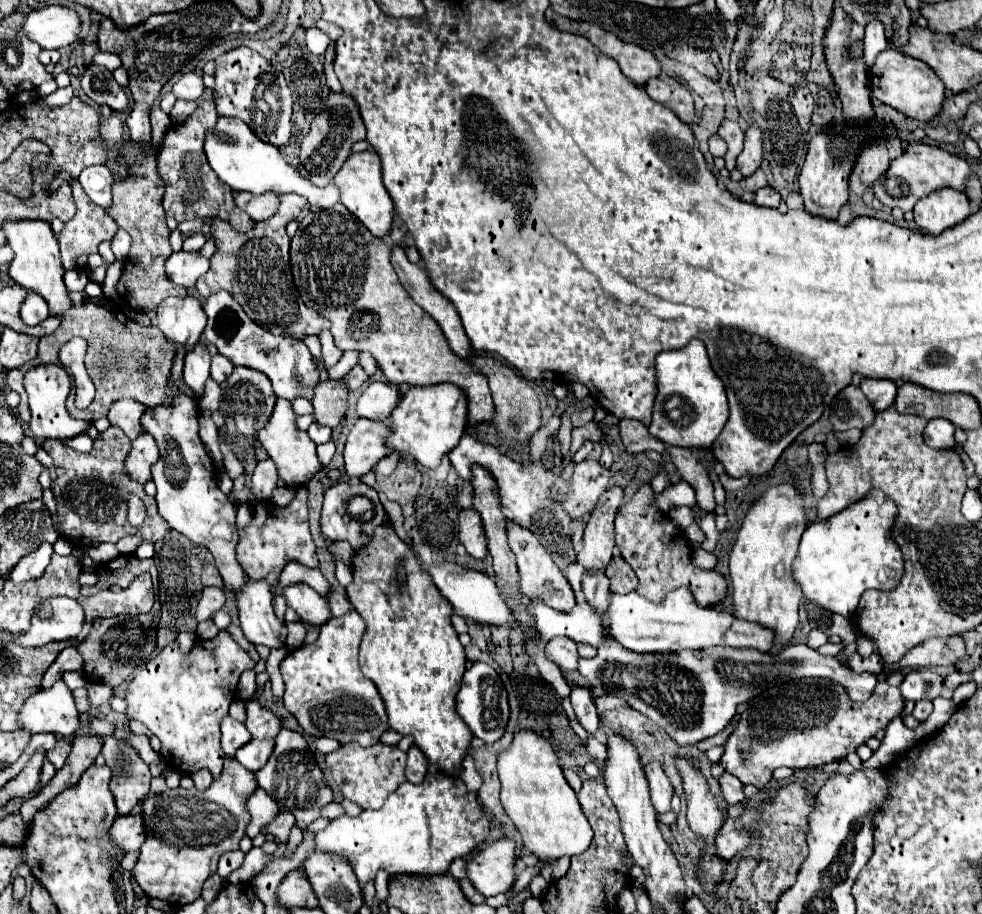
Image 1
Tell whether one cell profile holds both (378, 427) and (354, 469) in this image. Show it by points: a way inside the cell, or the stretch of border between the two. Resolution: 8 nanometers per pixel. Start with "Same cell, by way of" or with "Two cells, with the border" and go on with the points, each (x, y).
Same cell, by way of (356, 459)

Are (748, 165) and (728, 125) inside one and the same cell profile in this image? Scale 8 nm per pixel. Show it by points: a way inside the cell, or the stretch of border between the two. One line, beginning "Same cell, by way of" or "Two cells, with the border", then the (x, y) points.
Two cells, with the border (736, 169), (737, 156), (739, 156), (739, 154), (741, 154), (741, 152), (743, 152), (744, 150), (745, 128)

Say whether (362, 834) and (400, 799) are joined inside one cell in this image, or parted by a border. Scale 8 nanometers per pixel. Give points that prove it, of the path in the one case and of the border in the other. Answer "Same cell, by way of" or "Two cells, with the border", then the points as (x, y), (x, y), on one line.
Same cell, by way of (386, 824)

